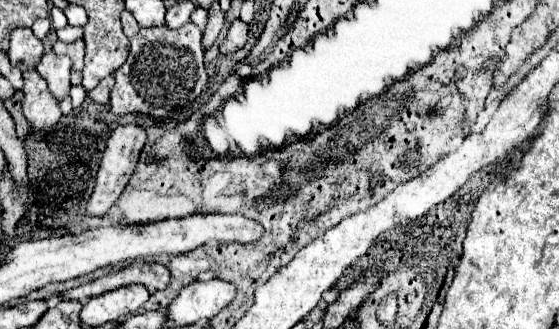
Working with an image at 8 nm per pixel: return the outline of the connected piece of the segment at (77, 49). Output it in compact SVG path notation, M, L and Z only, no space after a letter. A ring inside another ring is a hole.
M76 40L76 42L72 42L72 44L56 42L56 44L54 44L54 52L56 52L58 56L62 56L62 54L70 56L74 70L82 70L82 68L84 68L84 40Z

